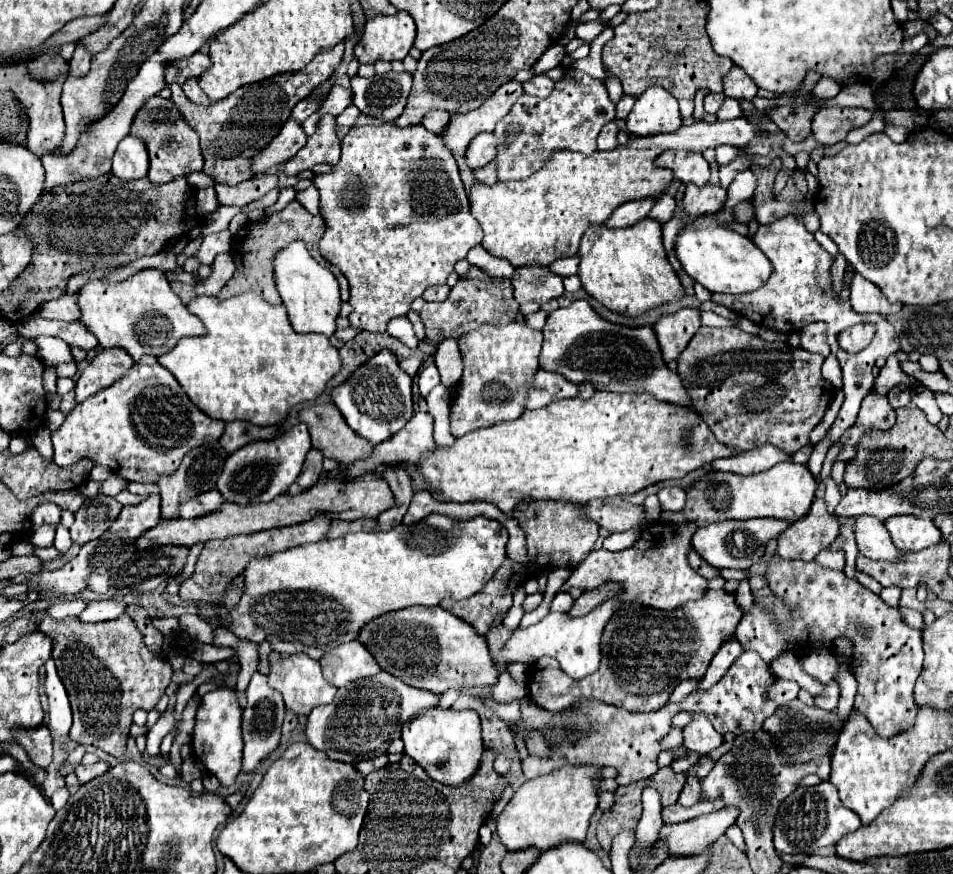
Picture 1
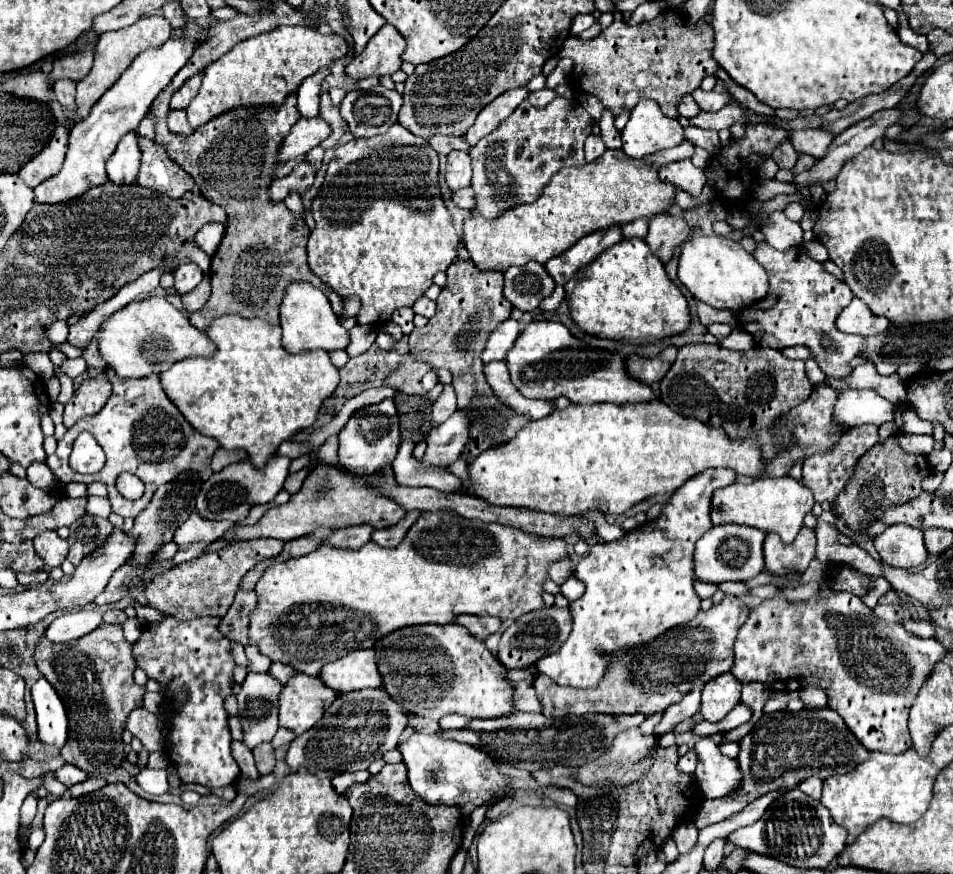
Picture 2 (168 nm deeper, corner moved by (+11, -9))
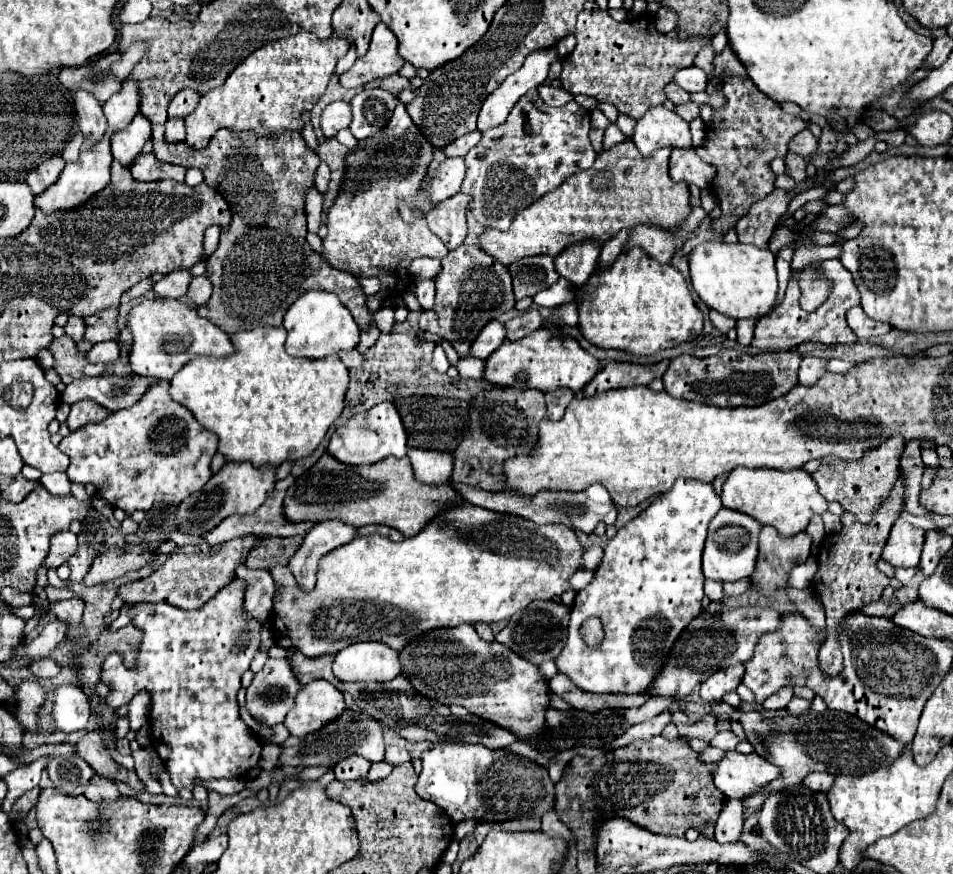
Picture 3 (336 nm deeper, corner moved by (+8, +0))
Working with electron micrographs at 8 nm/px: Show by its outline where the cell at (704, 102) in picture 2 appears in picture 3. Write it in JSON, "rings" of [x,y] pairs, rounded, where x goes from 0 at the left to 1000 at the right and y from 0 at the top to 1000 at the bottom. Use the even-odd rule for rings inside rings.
{"rings":[[[720,77],[714,79],[714,84],[707,86],[707,93],[722,106],[730,106],[730,104],[741,104],[743,97],[743,88],[739,86],[737,79],[732,77]]]}

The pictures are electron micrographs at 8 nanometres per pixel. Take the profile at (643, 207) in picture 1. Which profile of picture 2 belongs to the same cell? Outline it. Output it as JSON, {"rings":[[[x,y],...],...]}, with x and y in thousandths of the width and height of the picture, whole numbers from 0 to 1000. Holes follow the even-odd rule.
{"rings":[[[641,259],[637,263],[622,265],[610,272],[603,281],[593,286],[591,291],[578,295],[572,307],[580,316],[580,320],[589,327],[597,323],[603,314],[608,314],[614,304],[618,304],[629,291],[633,291],[639,281],[652,275],[652,259]]]}

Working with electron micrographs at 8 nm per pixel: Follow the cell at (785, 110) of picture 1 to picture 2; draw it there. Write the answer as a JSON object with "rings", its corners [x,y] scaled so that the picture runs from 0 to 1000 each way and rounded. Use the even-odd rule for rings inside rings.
{"rings":[[[822,162],[822,165],[815,167],[815,172],[811,174],[811,183],[813,183],[815,190],[822,192],[822,195],[830,195],[830,192],[834,190],[836,181],[838,181],[838,176],[836,176],[836,172],[832,172],[830,162]]]}

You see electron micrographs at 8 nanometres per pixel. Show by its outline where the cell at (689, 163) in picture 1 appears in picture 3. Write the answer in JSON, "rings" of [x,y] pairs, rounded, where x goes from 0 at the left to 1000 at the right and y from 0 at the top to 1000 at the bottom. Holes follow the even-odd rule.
{"rings":[[[728,168],[722,170],[707,170],[703,177],[703,203],[707,207],[728,209],[735,216],[743,214],[751,200],[751,193],[730,180]]]}

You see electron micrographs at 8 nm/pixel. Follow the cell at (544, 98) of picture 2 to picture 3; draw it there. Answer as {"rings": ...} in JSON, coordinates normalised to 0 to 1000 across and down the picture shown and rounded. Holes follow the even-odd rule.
{"rings":[[[567,97],[567,100],[565,100],[565,106],[567,106],[569,116],[571,116],[573,120],[577,120],[577,122],[590,122],[592,118],[596,118],[596,116],[602,113],[600,106],[592,104],[592,102],[583,102],[583,100],[579,100],[579,97]]]}

